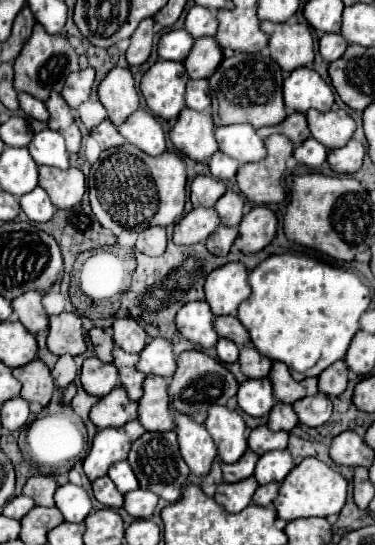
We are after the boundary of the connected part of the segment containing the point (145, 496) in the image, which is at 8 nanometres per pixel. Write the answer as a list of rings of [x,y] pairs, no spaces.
[[[132,490],[124,494],[124,510],[134,518],[150,518],[158,504],[158,496],[150,490]]]

